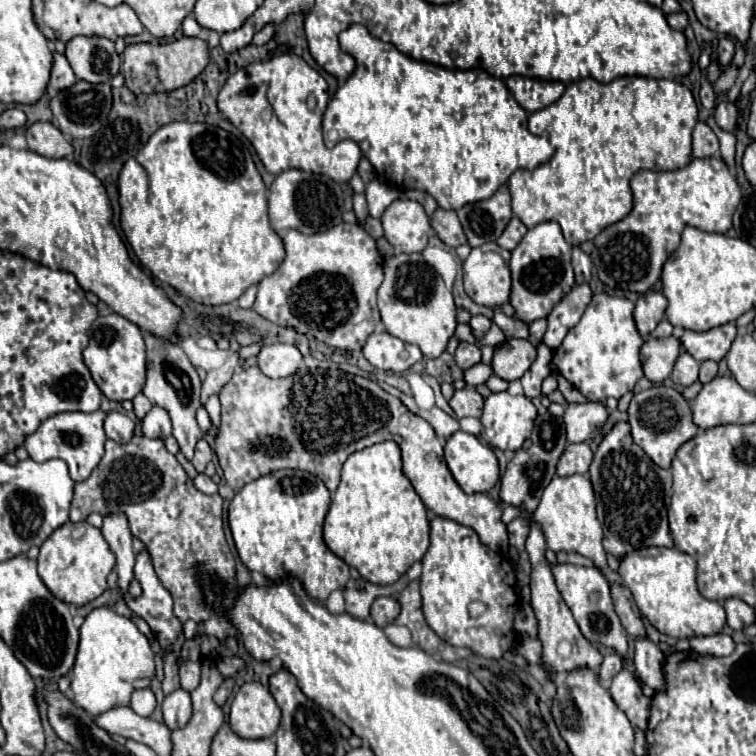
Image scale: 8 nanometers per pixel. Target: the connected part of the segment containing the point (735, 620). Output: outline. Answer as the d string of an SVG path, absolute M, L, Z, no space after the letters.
M739 598L725 600L723 608L727 612L727 624L733 630L743 630L745 626L751 626L755 622L755 608L751 608L749 604L745 604Z

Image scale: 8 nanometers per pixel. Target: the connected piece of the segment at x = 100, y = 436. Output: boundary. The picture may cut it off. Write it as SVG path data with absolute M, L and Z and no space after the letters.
M95 410L95 412L63 412L47 418L33 434L25 436L25 450L29 452L29 458L35 462L45 462L51 458L61 458L69 466L69 474L75 482L87 480L93 468L99 464L103 456L103 444L107 440L105 430L103 430L103 420L105 412Z

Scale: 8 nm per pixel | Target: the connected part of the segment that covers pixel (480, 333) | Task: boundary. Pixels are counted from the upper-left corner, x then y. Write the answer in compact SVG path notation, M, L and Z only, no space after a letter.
M473 316L473 318L469 320L469 326L471 326L471 332L473 332L475 340L479 342L479 340L485 336L485 332L489 330L491 320L489 320L489 318L485 318L485 316Z

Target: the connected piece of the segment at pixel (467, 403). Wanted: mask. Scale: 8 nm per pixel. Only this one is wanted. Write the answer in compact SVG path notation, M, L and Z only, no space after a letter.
M463 388L453 394L453 398L449 400L449 406L457 414L457 418L465 418L465 416L481 418L483 396L475 388Z

